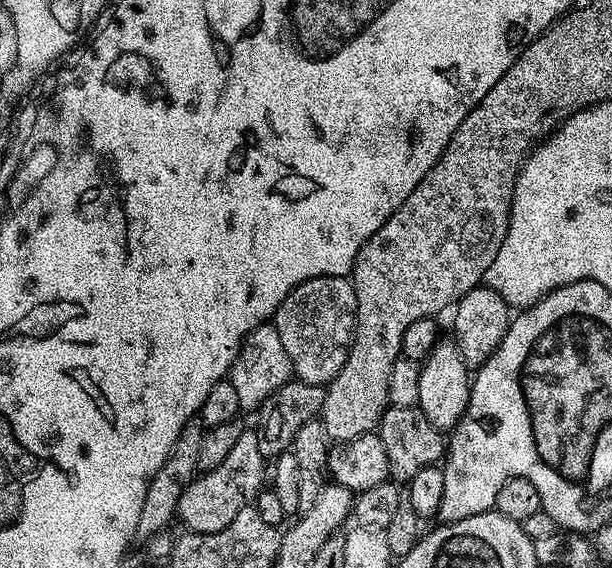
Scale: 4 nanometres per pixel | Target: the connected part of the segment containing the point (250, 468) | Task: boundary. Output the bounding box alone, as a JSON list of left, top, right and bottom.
[177,429,264,535]

